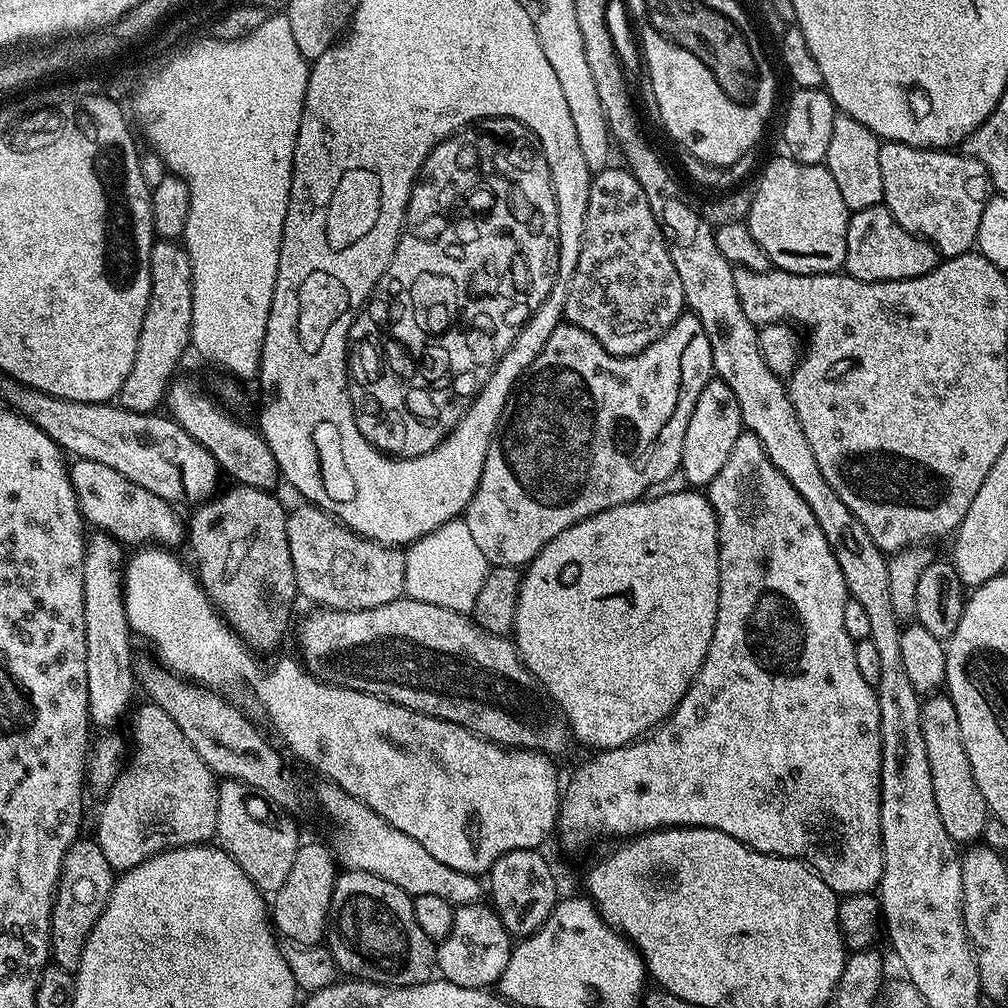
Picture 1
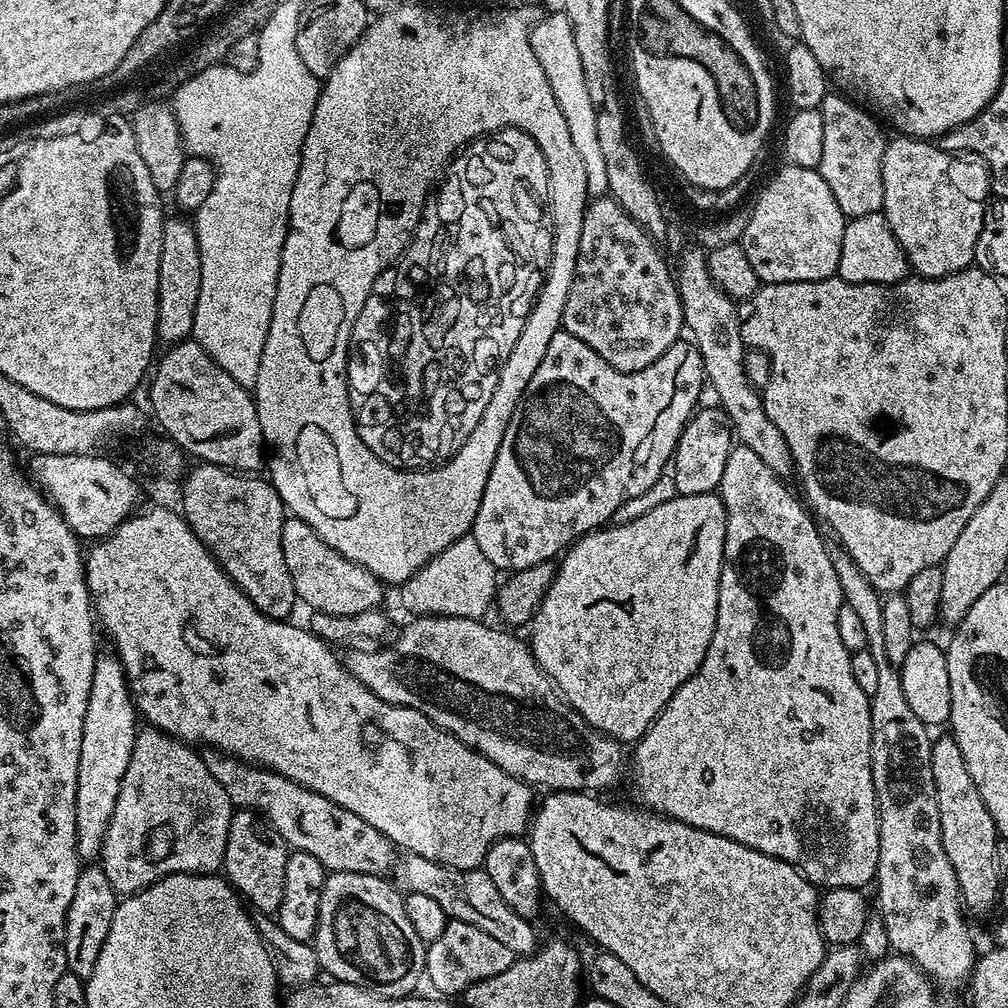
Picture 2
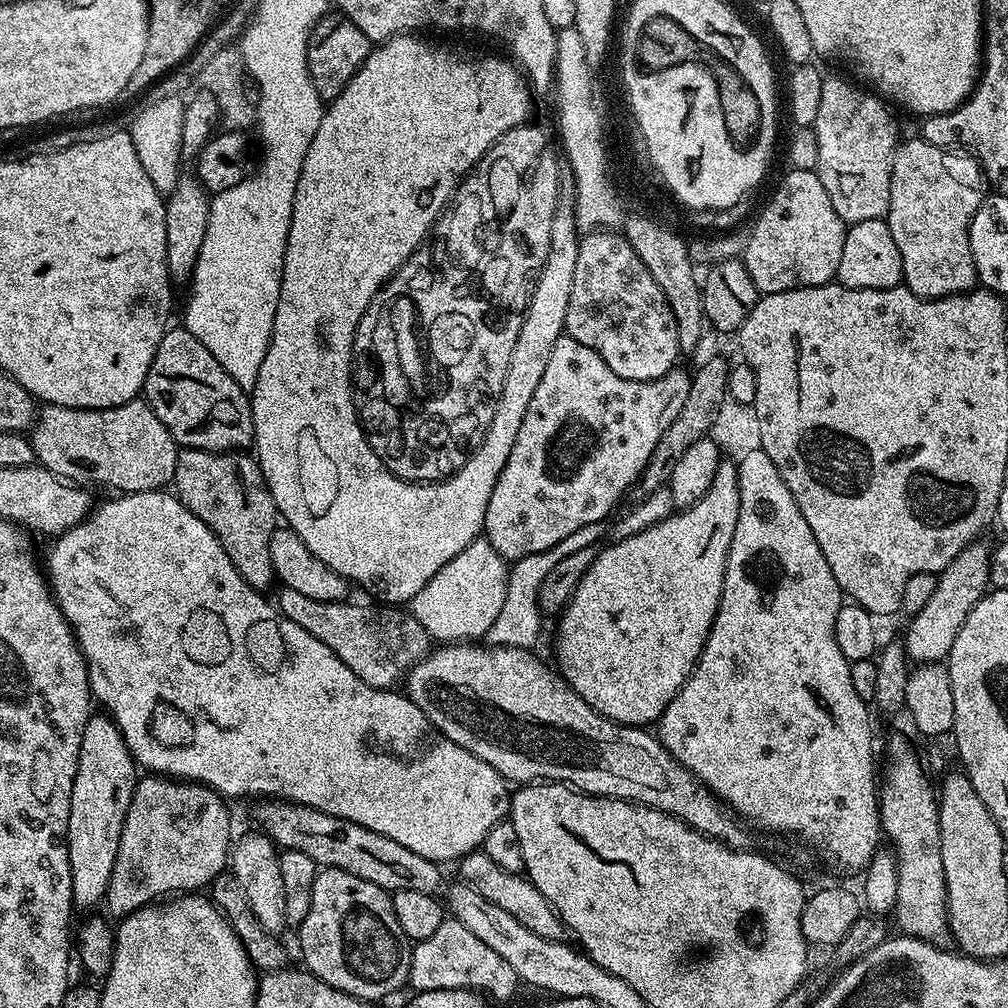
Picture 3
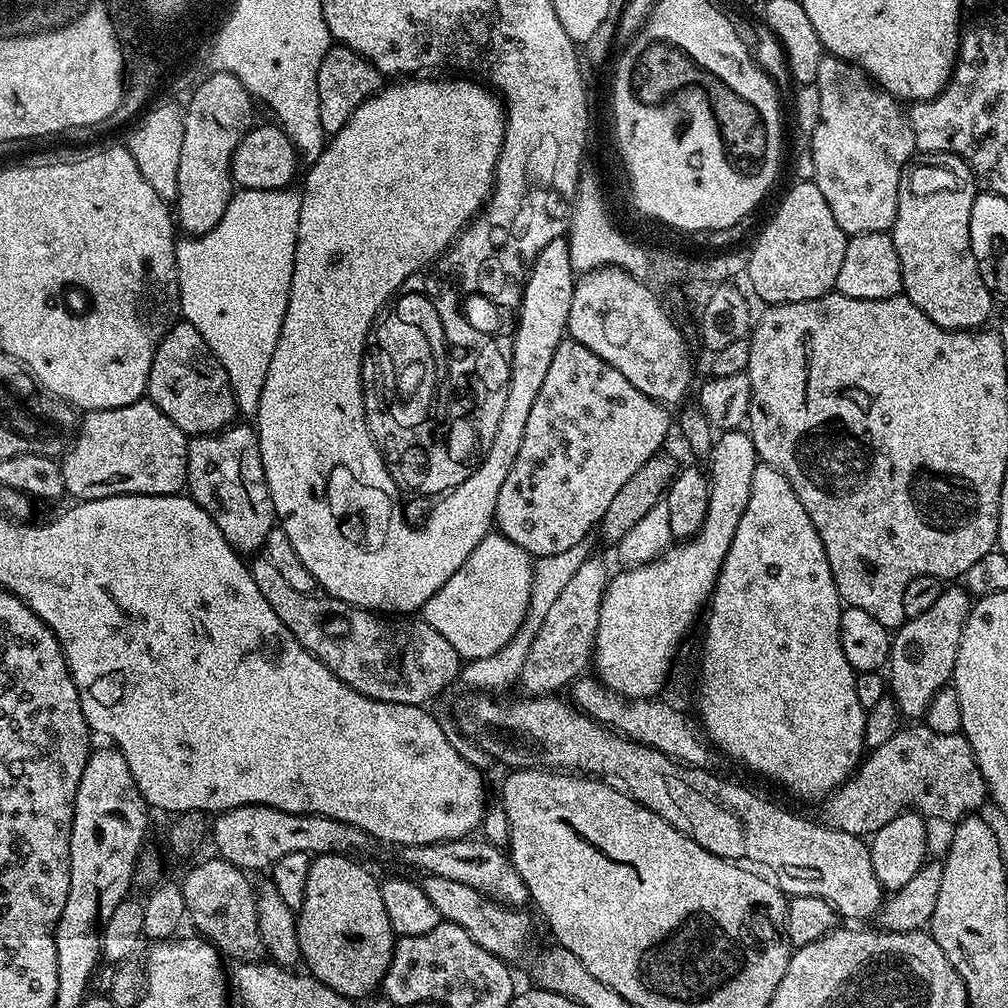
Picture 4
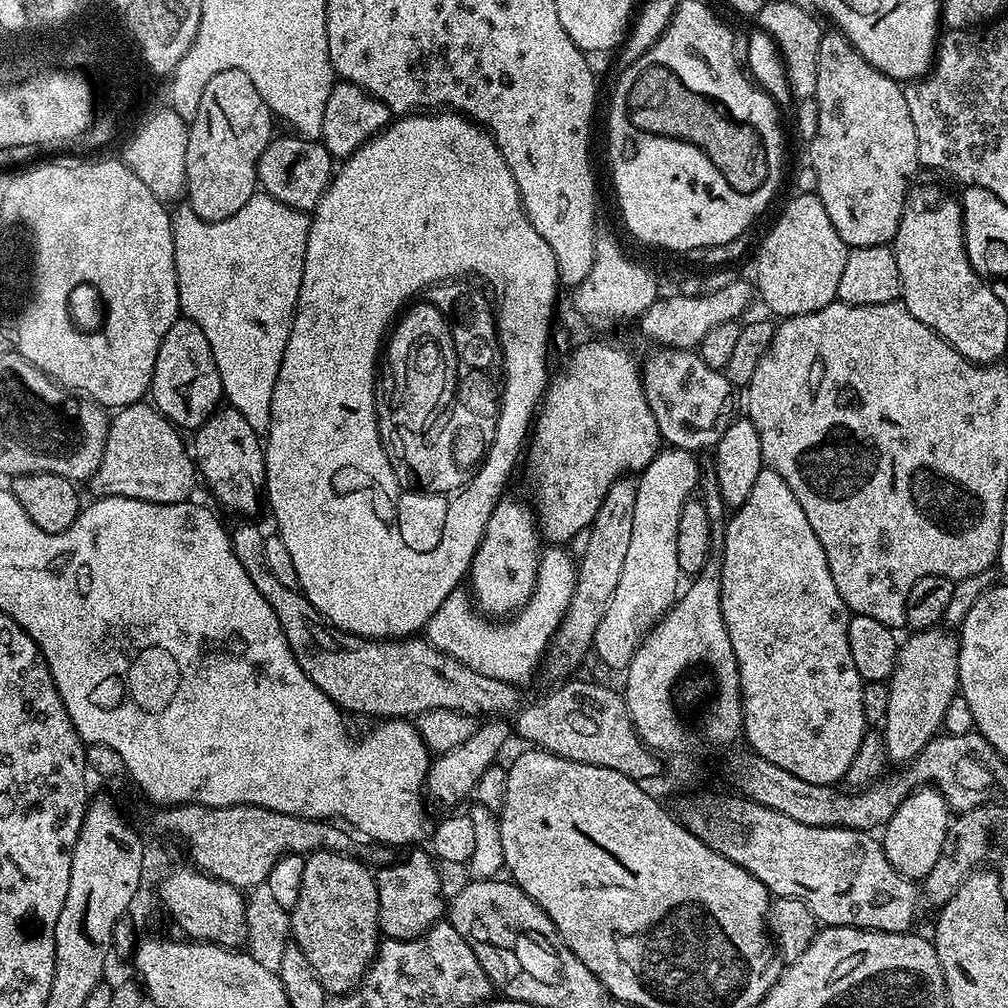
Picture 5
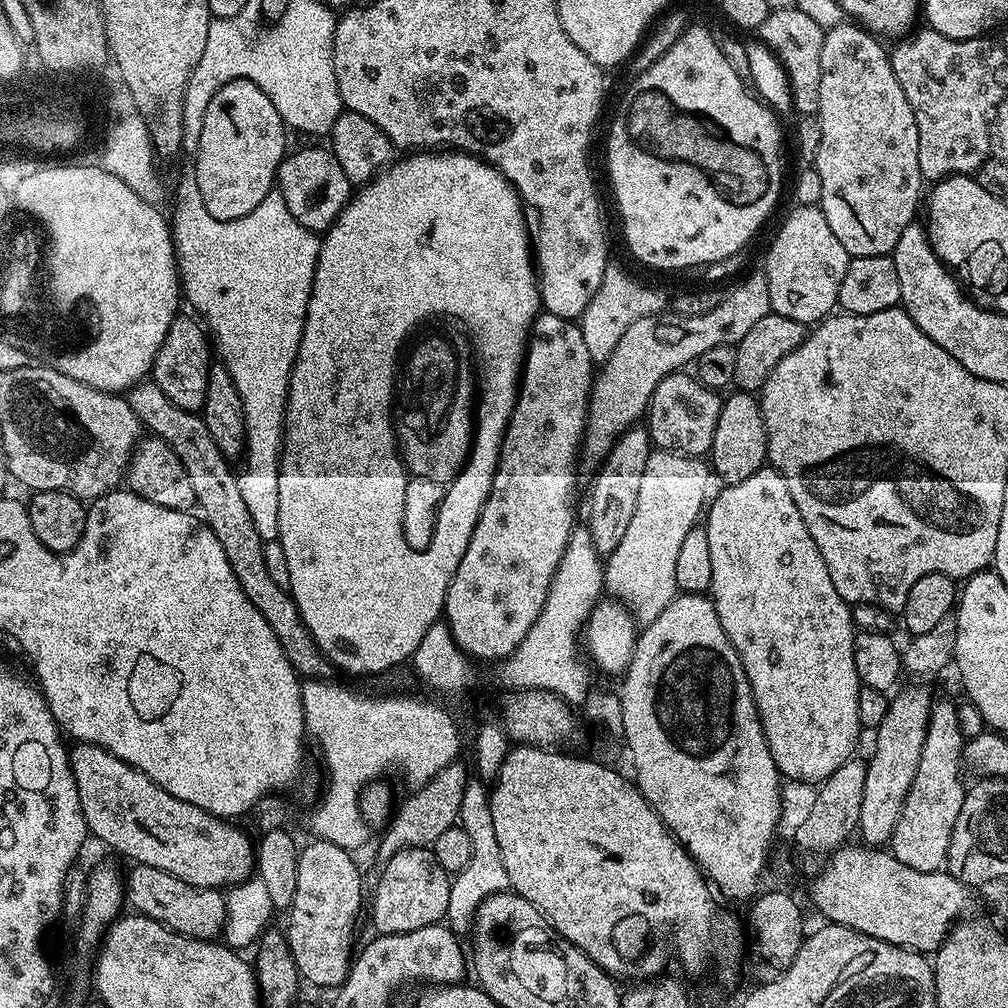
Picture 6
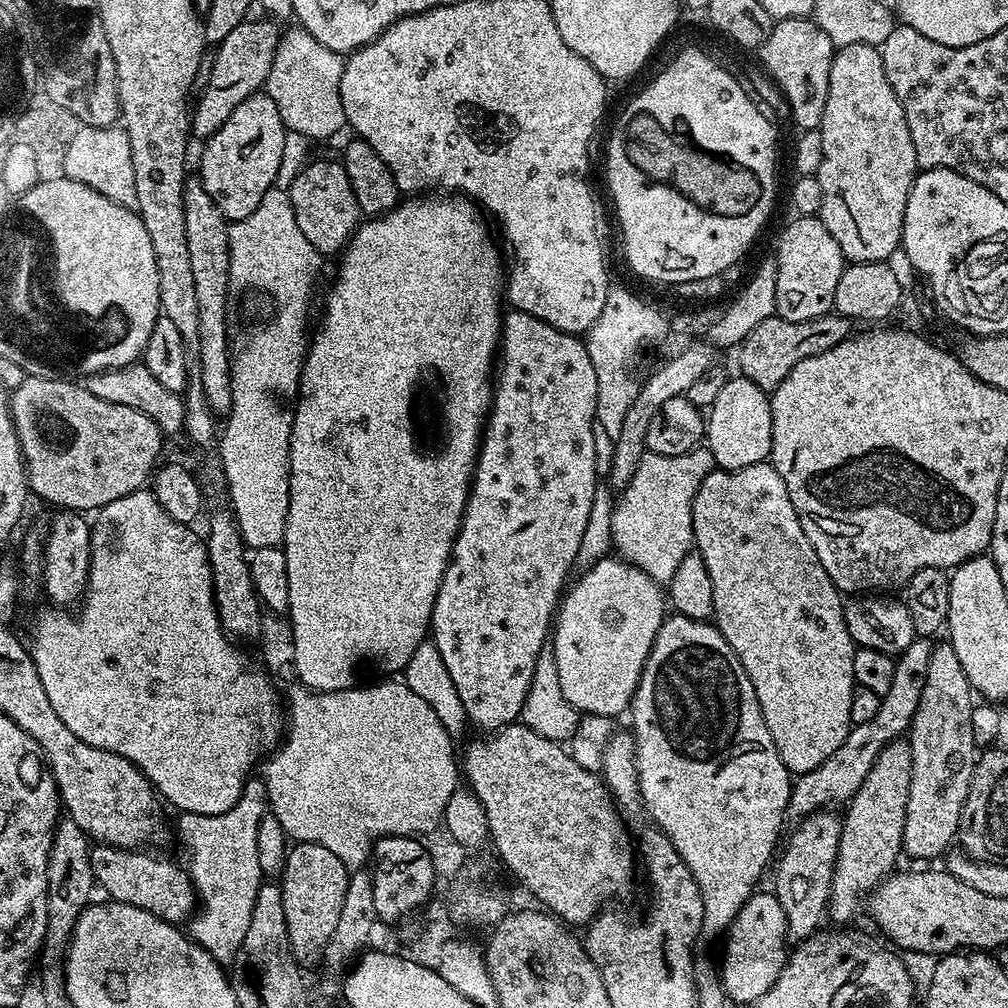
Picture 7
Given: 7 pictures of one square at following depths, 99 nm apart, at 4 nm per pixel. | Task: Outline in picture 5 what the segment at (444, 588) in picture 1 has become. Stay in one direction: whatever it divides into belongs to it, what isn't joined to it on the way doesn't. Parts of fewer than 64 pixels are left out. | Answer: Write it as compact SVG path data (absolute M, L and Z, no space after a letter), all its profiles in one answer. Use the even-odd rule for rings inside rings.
M552 546L543 553L532 597L507 622L493 622L485 618L474 607L471 595L457 590L448 595L438 610L434 610L428 620L426 639L438 651L470 666L470 670L478 674L486 674L486 678L509 682L530 679L532 671L543 661L548 641L568 615L570 598L574 594L578 564L574 556L564 551L568 550Z

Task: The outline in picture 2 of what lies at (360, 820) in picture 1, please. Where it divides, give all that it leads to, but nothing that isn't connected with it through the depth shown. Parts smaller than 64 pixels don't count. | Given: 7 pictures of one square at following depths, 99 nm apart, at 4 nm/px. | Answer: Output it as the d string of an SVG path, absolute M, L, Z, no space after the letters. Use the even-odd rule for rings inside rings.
M408 854L399 861L399 872L398 884L401 889L427 894L429 898L436 899L438 906L442 906L442 910L446 910L451 919L470 922L470 926L486 930L486 934L498 938L498 942L502 942L502 946L506 946L514 954L531 954L536 951L538 939L536 940L536 932L532 929L533 925L514 914L514 910L510 910L510 906L502 902L498 886L494 886L490 874L486 874L483 867L458 870L454 866L434 862L430 858Z

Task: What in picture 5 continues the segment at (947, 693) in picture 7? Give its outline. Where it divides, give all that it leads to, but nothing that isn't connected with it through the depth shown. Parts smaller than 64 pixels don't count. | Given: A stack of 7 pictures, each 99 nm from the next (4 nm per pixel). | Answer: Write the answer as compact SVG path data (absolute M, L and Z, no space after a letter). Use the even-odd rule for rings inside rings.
M925 786L910 793L882 828L884 853L890 866L907 880L923 881L924 876L930 874L934 862L940 860L942 842L946 842L949 823L950 809L939 792Z

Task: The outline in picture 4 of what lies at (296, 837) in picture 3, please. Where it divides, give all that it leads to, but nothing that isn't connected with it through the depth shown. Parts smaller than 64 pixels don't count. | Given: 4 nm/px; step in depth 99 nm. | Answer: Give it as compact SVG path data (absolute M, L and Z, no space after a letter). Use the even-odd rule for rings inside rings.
M441 876L423 877L426 898L434 902L441 921L462 926L482 946L482 950L490 950L502 961L513 962L528 948L528 939L532 936L532 920L527 911L519 908L505 908L503 904L486 899L478 890L470 890L470 886L462 886L462 882L450 882L450 878Z

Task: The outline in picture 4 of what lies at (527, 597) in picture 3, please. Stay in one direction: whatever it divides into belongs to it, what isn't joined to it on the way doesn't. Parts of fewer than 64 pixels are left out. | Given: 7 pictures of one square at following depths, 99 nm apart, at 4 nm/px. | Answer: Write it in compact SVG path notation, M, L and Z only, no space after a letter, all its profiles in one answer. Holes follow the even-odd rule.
M571 548L568 551L563 551L562 554L539 557L533 563L531 598L522 626L515 632L514 638L502 650L496 651L494 655L491 655L490 658L467 661L461 667L460 680L462 684L464 682L468 687L472 688L470 690L476 692L502 694L505 693L502 691L508 689L512 684L514 686L519 681L521 668L525 665L530 646L533 645L538 630L542 628L542 619L546 618L547 611L553 606L563 587L574 576L579 561L579 551Z

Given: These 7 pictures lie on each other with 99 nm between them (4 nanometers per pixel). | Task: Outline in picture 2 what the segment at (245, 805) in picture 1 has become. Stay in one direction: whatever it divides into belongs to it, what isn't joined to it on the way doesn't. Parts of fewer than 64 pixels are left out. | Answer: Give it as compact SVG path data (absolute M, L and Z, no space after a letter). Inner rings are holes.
M251 810L233 811L229 837L226 838L223 875L253 909L257 908L257 913L279 913L289 851L284 839L269 831L257 813Z

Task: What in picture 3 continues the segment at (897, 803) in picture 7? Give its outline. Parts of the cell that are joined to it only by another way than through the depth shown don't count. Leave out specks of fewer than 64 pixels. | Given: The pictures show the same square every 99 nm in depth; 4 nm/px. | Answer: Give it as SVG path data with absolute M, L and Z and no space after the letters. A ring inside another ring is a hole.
M984 542L967 544L962 554L958 554L950 566L939 572L934 595L927 600L926 606L922 606L922 610L918 610L916 616L907 621L908 633L903 633L902 639L909 661L917 665L943 661L950 646L954 646L954 638L958 638L958 630L962 630L962 622L966 622L970 610L974 610L974 606L989 591L992 553L989 545L980 543Z

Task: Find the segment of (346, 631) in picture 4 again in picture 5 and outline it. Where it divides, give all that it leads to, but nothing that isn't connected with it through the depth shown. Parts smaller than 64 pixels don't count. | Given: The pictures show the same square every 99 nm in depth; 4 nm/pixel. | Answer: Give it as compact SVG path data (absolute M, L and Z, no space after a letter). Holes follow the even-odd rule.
M240 522L235 529L231 529L232 549L242 562L242 570L250 577L250 582L258 589L258 594L270 602L270 610L278 618L278 626L282 626L282 634L286 634L286 642L306 678L322 690L345 713L357 712L360 716L380 716L376 718L418 718L424 712L433 712L439 708L445 708L451 712L461 712L464 716L473 718L504 718L520 704L520 692L515 683L499 680L498 678L486 678L486 674L478 674L470 670L462 662L445 652L437 650L426 638L393 638L391 640L365 640L362 636L351 636L341 628L335 628L321 616L318 610L305 598L304 593L282 586L278 578L274 578L270 566L266 562L265 533L260 532L256 522Z

